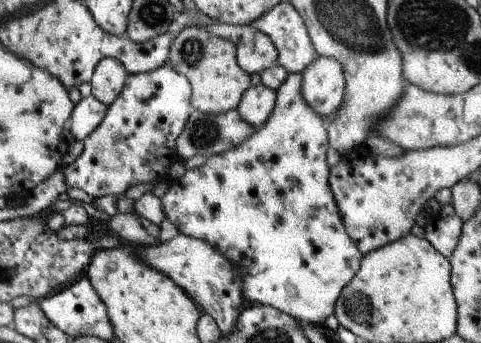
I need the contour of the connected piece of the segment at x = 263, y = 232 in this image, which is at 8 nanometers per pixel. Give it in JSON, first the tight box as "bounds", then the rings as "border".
{"bounds":[161,73,361,326],"border":[[[287,73],[285,80],[276,90],[276,99],[271,114],[256,131],[232,149],[227,149],[218,155],[211,155],[205,159],[203,166],[186,170],[182,177],[171,181],[167,192],[161,196],[162,211],[181,235],[206,240],[216,251],[228,258],[238,270],[242,278],[242,297],[246,304],[269,305],[279,312],[292,316],[299,324],[319,326],[325,318],[334,314],[334,306],[340,290],[351,280],[357,272],[361,260],[361,253],[345,232],[340,210],[335,204],[334,196],[328,183],[328,168],[325,152],[328,149],[328,138],[324,122],[319,115],[305,102],[301,94],[301,79],[299,73]]]}

